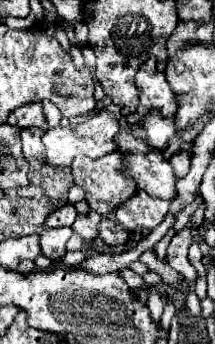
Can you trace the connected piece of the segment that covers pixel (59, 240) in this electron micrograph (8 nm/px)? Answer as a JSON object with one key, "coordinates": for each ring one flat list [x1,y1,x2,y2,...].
{"coordinates":[[60,227,60,229,44,229,42,237,40,237,40,245,42,245,42,255,52,259,52,261,60,261,66,255,66,243,72,235,70,227]]}

